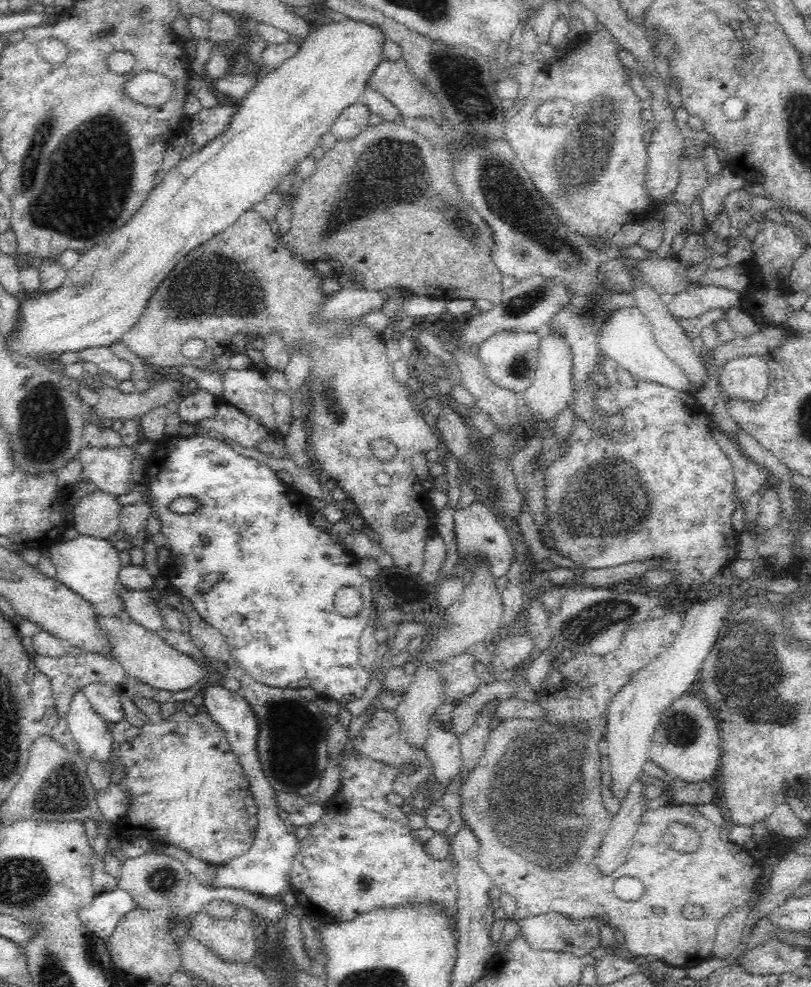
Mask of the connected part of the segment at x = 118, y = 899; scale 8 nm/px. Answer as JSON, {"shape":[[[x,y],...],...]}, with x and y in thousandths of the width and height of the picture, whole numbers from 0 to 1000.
{"shape":[[[143,898],[143,902],[116,909],[111,918],[99,918],[96,929],[101,937],[131,955],[131,952],[141,946],[145,933],[168,920],[169,914],[158,907],[158,904]]]}

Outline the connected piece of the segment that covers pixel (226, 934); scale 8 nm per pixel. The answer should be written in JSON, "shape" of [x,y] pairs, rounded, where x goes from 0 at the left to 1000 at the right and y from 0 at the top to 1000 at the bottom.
{"shape":[[[292,918],[286,930],[265,931],[249,924],[239,926],[232,934],[232,946],[244,954],[249,954],[252,959],[256,959],[261,966],[269,968],[279,976],[312,976],[316,964],[314,941],[312,936],[313,926],[302,918]]]}

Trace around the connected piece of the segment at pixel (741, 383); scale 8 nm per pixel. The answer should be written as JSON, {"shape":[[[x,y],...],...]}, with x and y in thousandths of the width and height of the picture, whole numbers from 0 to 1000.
{"shape":[[[916,360],[900,365],[888,375],[887,389],[896,404],[935,408],[947,398],[949,386],[945,362]]]}

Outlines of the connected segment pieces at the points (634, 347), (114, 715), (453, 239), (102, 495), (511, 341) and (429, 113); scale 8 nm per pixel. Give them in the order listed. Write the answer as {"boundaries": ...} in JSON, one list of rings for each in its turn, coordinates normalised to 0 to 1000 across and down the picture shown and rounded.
{"boundaries":[[[[787,311],[762,312],[747,322],[745,328],[746,330],[736,337],[741,357],[764,369],[781,383],[809,387],[831,393],[836,397],[857,398],[855,389],[843,380],[843,376],[824,364],[820,358],[809,350],[804,330]]],[[[112,691],[102,698],[113,718],[129,730],[144,733],[153,727],[149,707],[138,696],[126,691]]],[[[471,123],[466,127],[454,127],[438,140],[416,142],[413,148],[403,152],[398,160],[391,163],[387,176],[372,183],[366,198],[360,203],[359,216],[359,230],[353,236],[345,237],[346,247],[365,259],[366,263],[376,265],[401,263],[413,268],[419,274],[419,278],[434,277],[436,283],[444,283],[449,293],[471,294],[481,290],[497,290],[508,294],[510,299],[538,301],[551,305],[599,302],[613,309],[619,304],[620,278],[605,262],[605,249],[609,247],[608,233],[589,215],[578,209],[578,205],[568,200],[556,173],[556,166],[545,150],[533,146],[520,136],[491,124]]],[[[117,496],[91,508],[89,529],[96,541],[139,546],[148,535],[147,521],[150,512],[143,503],[127,496]]],[[[619,334],[612,336],[586,354],[589,364],[594,367],[602,384],[612,391],[631,395],[642,400],[657,388],[662,379],[662,364],[666,344],[658,336],[634,336]]],[[[497,59],[487,62],[478,60],[469,62],[467,66],[462,67],[456,74],[453,85],[459,88],[459,91],[472,95],[498,119],[515,120],[515,118],[522,118],[522,120],[534,122],[538,126],[545,126],[547,119],[545,119],[543,102],[525,86],[520,86],[520,82],[510,79],[506,68]]]]}

